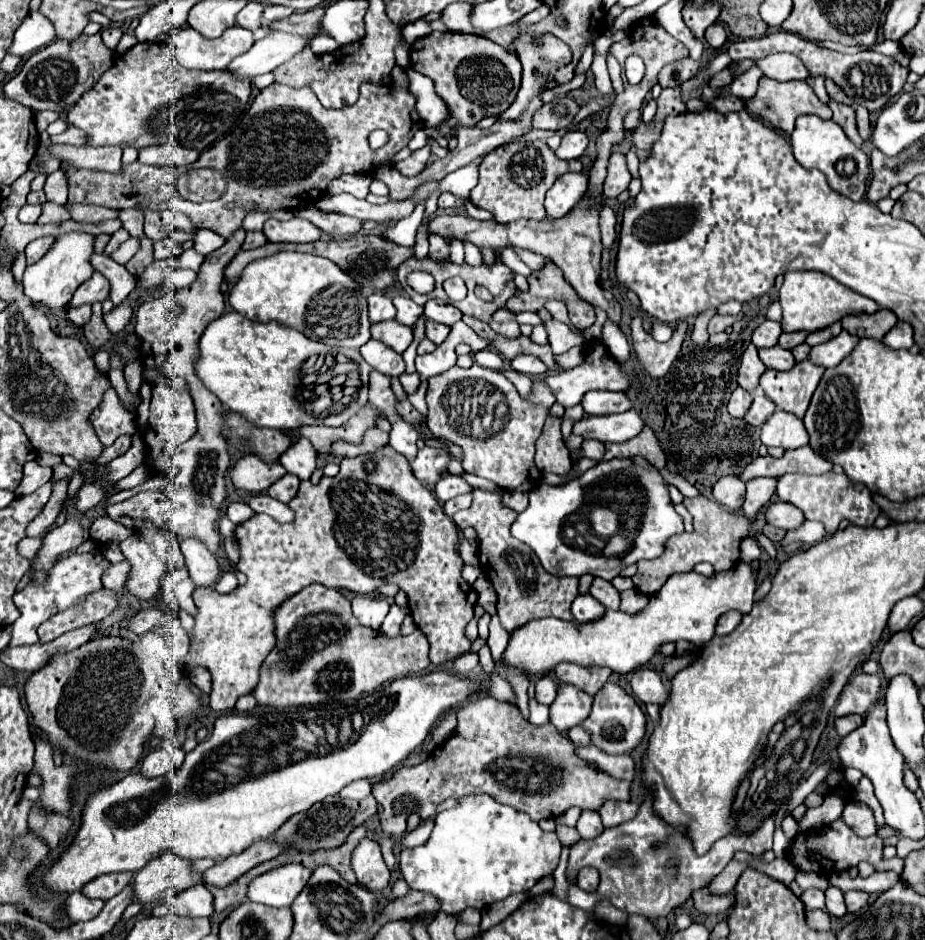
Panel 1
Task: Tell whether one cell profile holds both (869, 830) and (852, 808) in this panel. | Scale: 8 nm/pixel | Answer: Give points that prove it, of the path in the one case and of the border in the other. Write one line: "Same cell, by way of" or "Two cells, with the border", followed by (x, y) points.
Same cell, by way of (857, 822)

